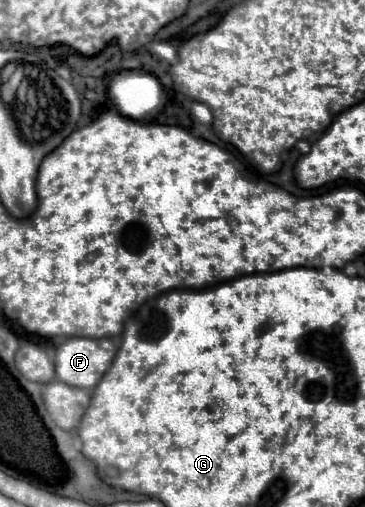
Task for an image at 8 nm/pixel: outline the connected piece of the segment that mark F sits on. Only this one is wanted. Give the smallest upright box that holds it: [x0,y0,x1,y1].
[55,337,117,389]

